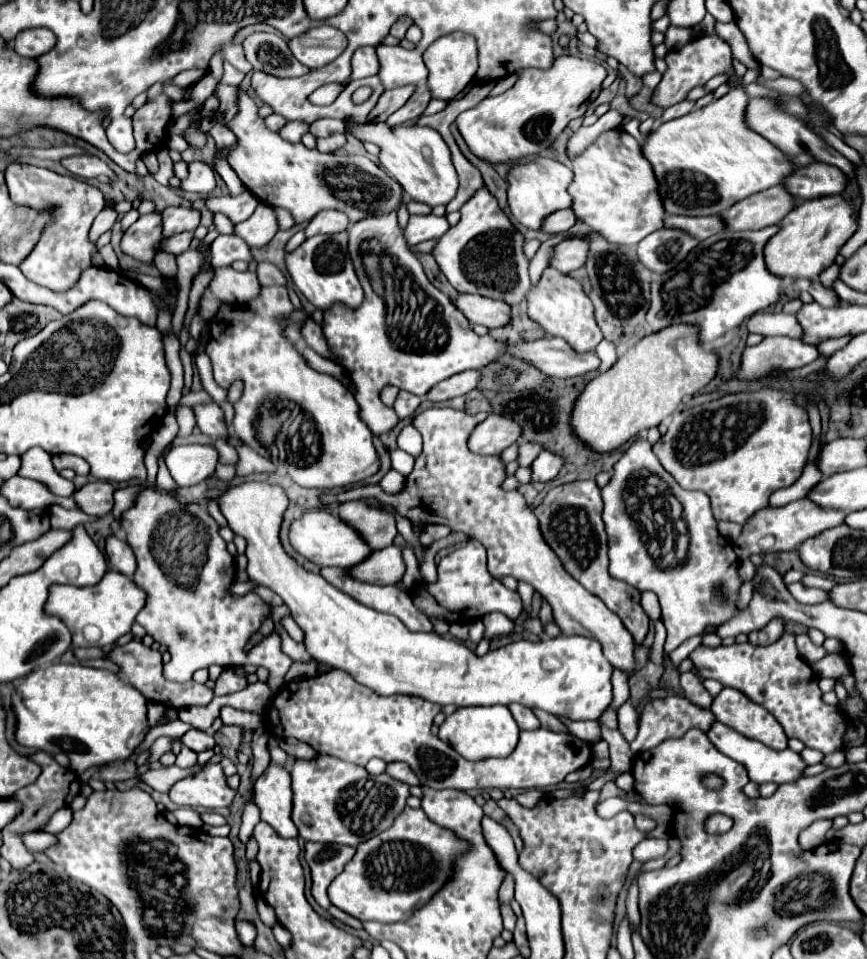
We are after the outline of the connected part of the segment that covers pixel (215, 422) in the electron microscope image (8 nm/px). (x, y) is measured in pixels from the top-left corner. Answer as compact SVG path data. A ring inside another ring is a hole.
M210 401L206 405L196 405L196 407L192 407L192 411L194 411L196 423L202 429L202 433L206 433L210 437L228 435L228 429L224 425L222 409L214 401Z

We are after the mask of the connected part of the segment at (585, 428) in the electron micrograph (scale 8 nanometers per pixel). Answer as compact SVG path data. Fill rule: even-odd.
M670 325L656 333L644 335L636 345L632 345L618 361L596 379L592 379L582 395L578 397L574 411L572 411L572 427L576 435L594 451L612 451L626 443L630 437L636 437L642 429L650 429L660 425L666 417L670 417L678 405L682 403L684 395L700 393L718 371L718 353L704 351L698 341L698 329L694 325Z

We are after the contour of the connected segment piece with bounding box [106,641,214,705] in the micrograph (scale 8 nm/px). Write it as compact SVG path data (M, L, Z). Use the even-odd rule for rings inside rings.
M130 641L128 645L124 647L114 647L110 653L106 653L106 659L116 663L118 669L120 669L120 675L130 683L130 685L136 685L136 689L148 699L148 701L154 701L154 703L190 703L190 705L208 705L214 697L212 689L208 689L206 685L200 685L200 683L194 683L194 681L188 681L188 683L172 683L172 681L166 681L164 675L162 675L162 657L158 651L152 651L150 647L144 647L140 641Z

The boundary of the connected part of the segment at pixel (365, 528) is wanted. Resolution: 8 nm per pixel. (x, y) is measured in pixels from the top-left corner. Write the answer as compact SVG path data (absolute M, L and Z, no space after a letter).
M346 501L338 507L338 517L360 529L360 535L372 545L372 549L384 549L392 545L396 537L396 519L386 509L376 509L364 501Z

